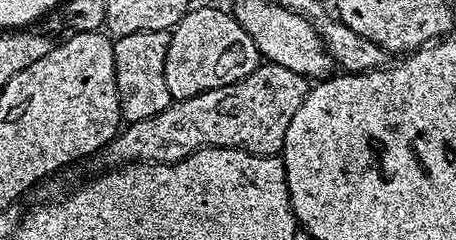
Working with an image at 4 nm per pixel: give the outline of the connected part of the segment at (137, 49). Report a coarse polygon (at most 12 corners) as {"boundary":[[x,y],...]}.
{"boundary":[[169,32],[113,40],[125,124],[171,103]]}

